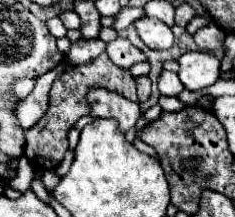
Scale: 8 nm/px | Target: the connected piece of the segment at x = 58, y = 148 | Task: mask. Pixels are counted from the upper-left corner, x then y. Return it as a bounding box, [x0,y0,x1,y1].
[25,53,137,169]

